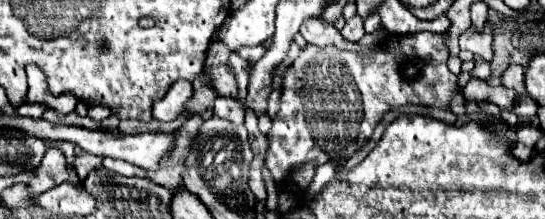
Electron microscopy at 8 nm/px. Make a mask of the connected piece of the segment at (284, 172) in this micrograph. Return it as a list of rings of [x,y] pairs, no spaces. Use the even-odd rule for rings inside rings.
[[[432,32],[390,36],[374,56],[358,56],[334,46],[318,48],[308,44],[284,74],[280,112],[268,132],[270,148],[266,166],[274,182],[277,185],[286,182],[302,164],[312,162],[318,166],[330,162],[330,156],[356,154],[390,110],[402,106],[450,110],[452,96],[458,92],[458,76],[446,66],[448,50],[442,40],[442,34]],[[412,60],[430,62],[422,70],[418,82],[404,82],[398,70]],[[360,112],[364,112],[362,122]]]

